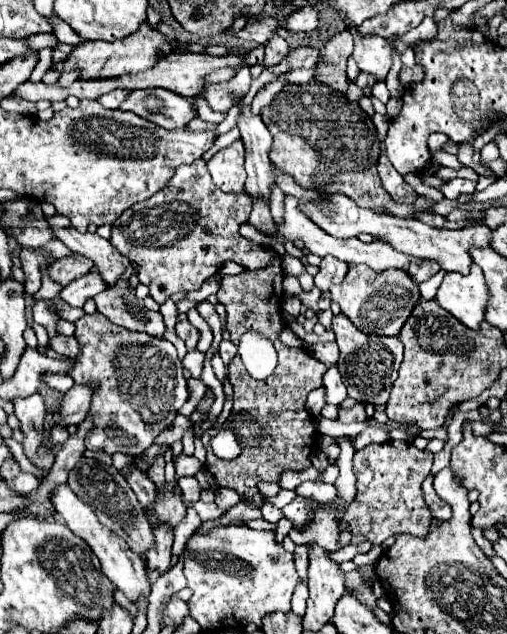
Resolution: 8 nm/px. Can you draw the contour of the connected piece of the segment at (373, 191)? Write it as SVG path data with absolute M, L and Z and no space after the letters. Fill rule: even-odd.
M316 82L302 84L296 90L296 94L276 94L272 104L262 110L262 120L274 138L270 152L274 166L292 176L296 184L306 190L344 194L362 208L382 208L386 214L404 220L414 218L418 210L410 204L394 202L380 184L376 170L382 152L380 138L372 118L358 106L358 102Z

